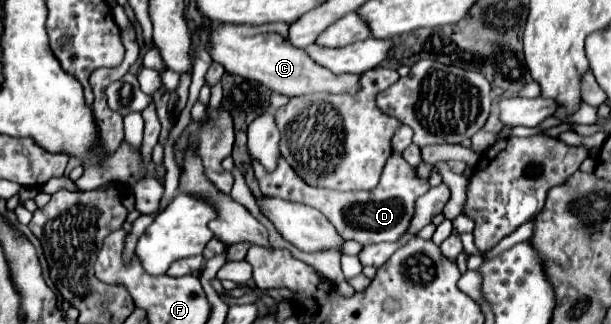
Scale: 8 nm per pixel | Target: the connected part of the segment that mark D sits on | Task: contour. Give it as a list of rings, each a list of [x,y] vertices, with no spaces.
[[[393,152],[389,156],[389,160],[383,168],[383,176],[381,176],[379,186],[375,190],[369,190],[369,192],[367,190],[341,192],[341,190],[327,190],[327,188],[309,186],[303,178],[299,178],[295,174],[295,170],[287,164],[287,160],[283,160],[283,156],[279,158],[275,170],[267,170],[255,158],[251,158],[251,166],[253,166],[255,178],[259,180],[263,194],[267,194],[267,186],[269,186],[269,194],[273,194],[273,196],[289,198],[289,200],[317,208],[335,226],[337,234],[343,240],[357,240],[363,246],[365,244],[379,244],[379,242],[397,242],[399,236],[407,230],[407,226],[411,222],[415,200],[431,188],[429,182],[419,180],[415,176],[415,168],[409,166],[399,152]]]

